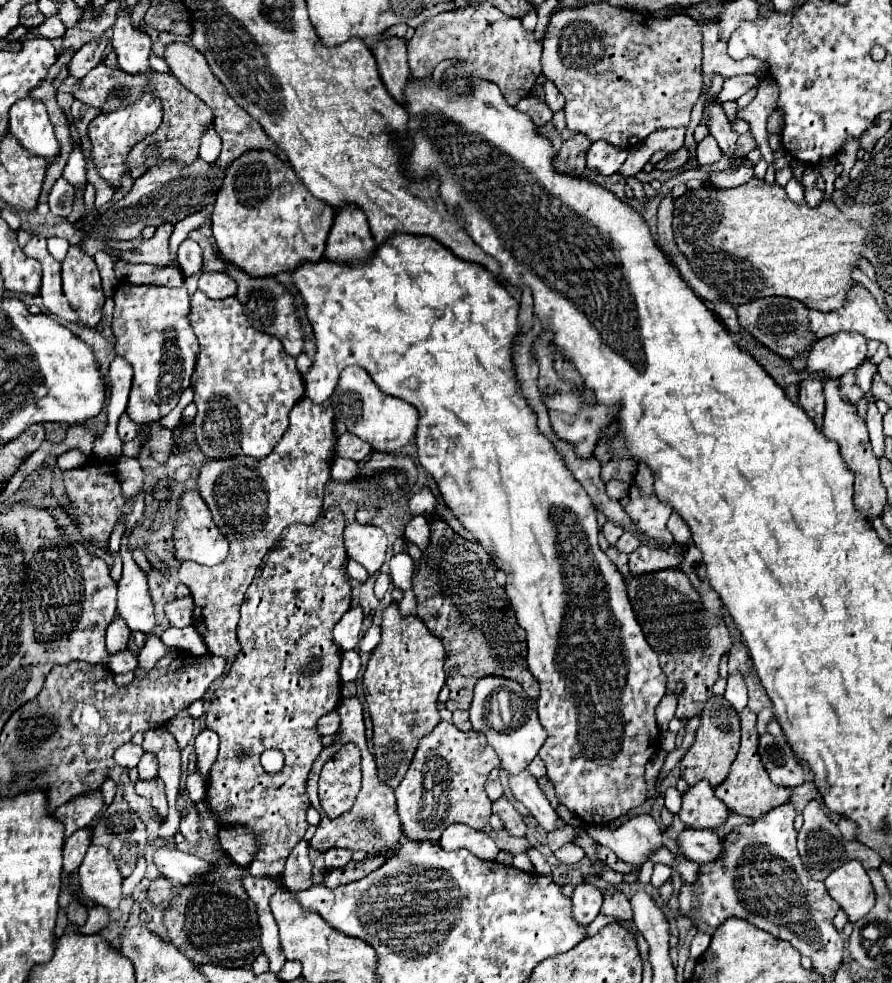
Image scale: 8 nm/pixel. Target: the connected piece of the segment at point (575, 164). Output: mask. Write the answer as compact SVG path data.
M580 134L566 138L554 158L554 166L570 176L580 176L586 170L584 156L586 156L586 150L590 148L590 144L592 142L588 142L586 136L580 136Z

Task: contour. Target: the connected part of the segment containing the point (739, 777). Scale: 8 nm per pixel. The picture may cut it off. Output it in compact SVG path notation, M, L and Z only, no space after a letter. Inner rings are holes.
M744 708L740 712L740 722L742 722L742 742L740 742L740 752L732 764L730 776L716 788L716 796L736 814L748 816L752 820L762 818L764 814L768 814L772 808L786 804L790 800L790 790L788 788L780 788L776 784L770 782L768 772L762 766L762 760L756 752L756 744L758 744L758 732L756 732L756 714L750 708Z

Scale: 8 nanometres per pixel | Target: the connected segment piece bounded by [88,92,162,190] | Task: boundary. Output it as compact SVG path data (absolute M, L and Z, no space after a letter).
M146 92L132 106L126 106L120 112L116 110L116 112L100 114L88 124L88 140L90 140L90 146L92 146L88 158L94 162L96 172L112 186L112 190L120 188L122 176L126 176L126 172L128 172L126 156L130 154L130 150L140 140L144 140L146 136L156 132L160 122L162 122L162 100L158 96L154 96L152 92Z

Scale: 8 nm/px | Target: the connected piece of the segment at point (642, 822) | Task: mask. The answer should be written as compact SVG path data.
M650 814L630 818L614 832L606 826L596 826L596 830L598 834L594 834L594 826L590 826L588 834L602 846L608 846L622 862L636 868L640 868L652 852L662 848L662 830Z

